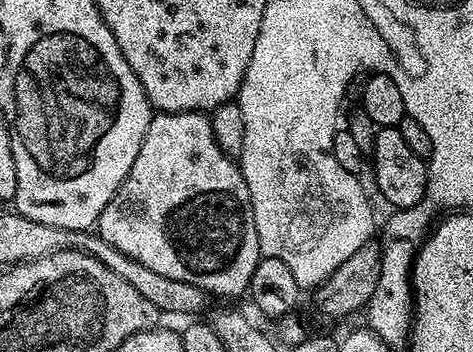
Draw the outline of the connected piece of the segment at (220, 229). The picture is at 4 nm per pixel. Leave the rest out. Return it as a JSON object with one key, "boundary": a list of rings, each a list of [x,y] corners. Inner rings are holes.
{"boundary":[[[198,111],[152,114],[145,141],[141,141],[141,153],[137,153],[133,169],[105,205],[97,233],[133,261],[141,261],[141,265],[176,281],[189,281],[189,285],[197,285],[212,296],[243,295],[261,258],[243,170],[219,148],[210,118]]]}

